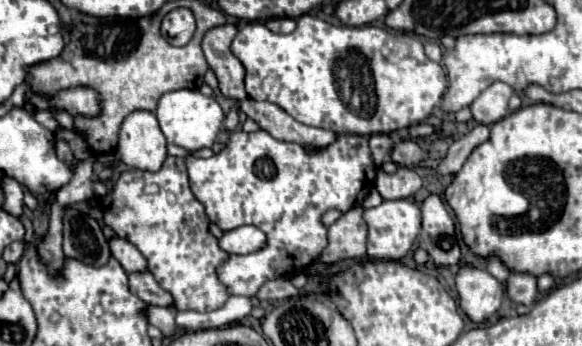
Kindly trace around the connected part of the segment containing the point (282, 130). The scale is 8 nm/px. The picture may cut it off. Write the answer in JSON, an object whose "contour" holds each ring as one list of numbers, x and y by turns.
{"contour":[[246,98,244,102,240,102,240,110,276,140,296,142,312,148,326,148,336,140,334,132,306,126,270,102,258,102,258,100]]}

